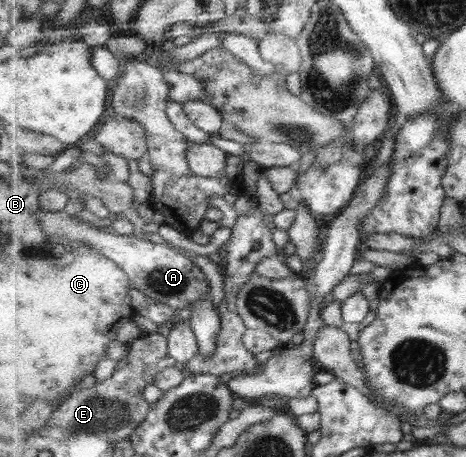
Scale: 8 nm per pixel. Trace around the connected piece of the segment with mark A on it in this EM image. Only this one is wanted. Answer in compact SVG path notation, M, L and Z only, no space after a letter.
M39 209L36 216L42 224L42 229L50 238L68 238L88 244L103 252L111 260L115 260L121 268L128 273L135 288L142 290L147 296L158 300L158 303L168 304L175 311L181 308L192 310L197 302L204 299L209 292L209 281L203 270L195 265L191 258L184 256L163 243L155 243L148 238L137 238L133 235L123 235L112 232L111 229L102 228L100 225L91 225L81 220L77 215L69 215L65 211L51 212Z

